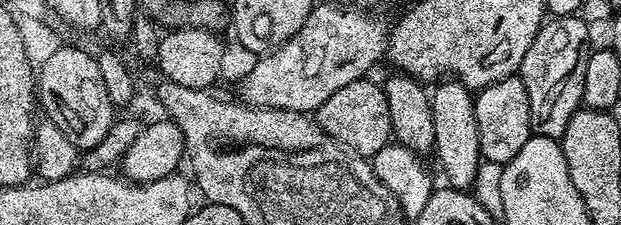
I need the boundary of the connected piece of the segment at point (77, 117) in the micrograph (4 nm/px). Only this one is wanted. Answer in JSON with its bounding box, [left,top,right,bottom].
[36,47,114,150]

